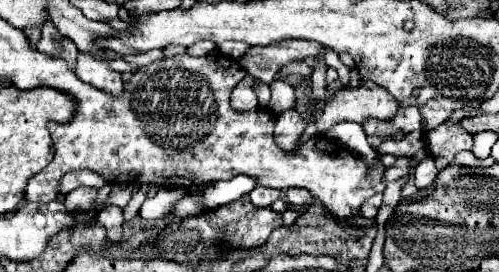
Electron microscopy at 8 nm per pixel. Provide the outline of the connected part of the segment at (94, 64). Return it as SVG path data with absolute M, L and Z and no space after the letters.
M87 53L79 55L79 63L75 69L77 77L85 83L97 87L99 91L105 91L113 97L119 97L123 93L123 79L113 69L107 69L103 61L95 61L93 57L87 57Z

